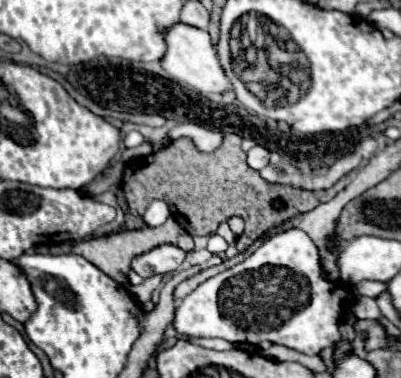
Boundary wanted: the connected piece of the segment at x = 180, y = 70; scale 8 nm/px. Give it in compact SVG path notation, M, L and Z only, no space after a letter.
M176 23L176 27L170 27L164 33L164 41L166 41L166 53L160 59L160 65L176 81L184 81L200 93L222 93L224 89L230 87L230 81L220 67L216 47L210 43L208 31L202 31L198 27L188 27L186 23Z

